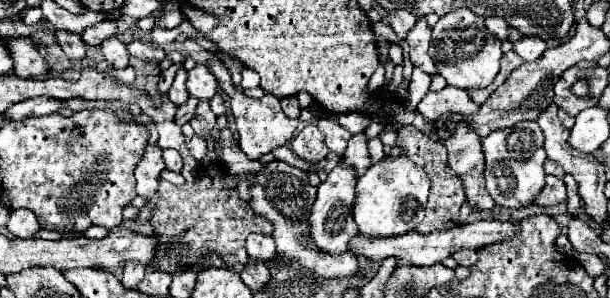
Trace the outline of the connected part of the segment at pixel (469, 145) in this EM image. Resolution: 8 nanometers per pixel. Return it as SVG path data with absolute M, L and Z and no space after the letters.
M458 124L454 136L444 140L448 150L448 166L462 180L466 202L470 204L472 212L494 208L494 200L484 186L484 154L480 142L482 138L474 134L468 124Z

